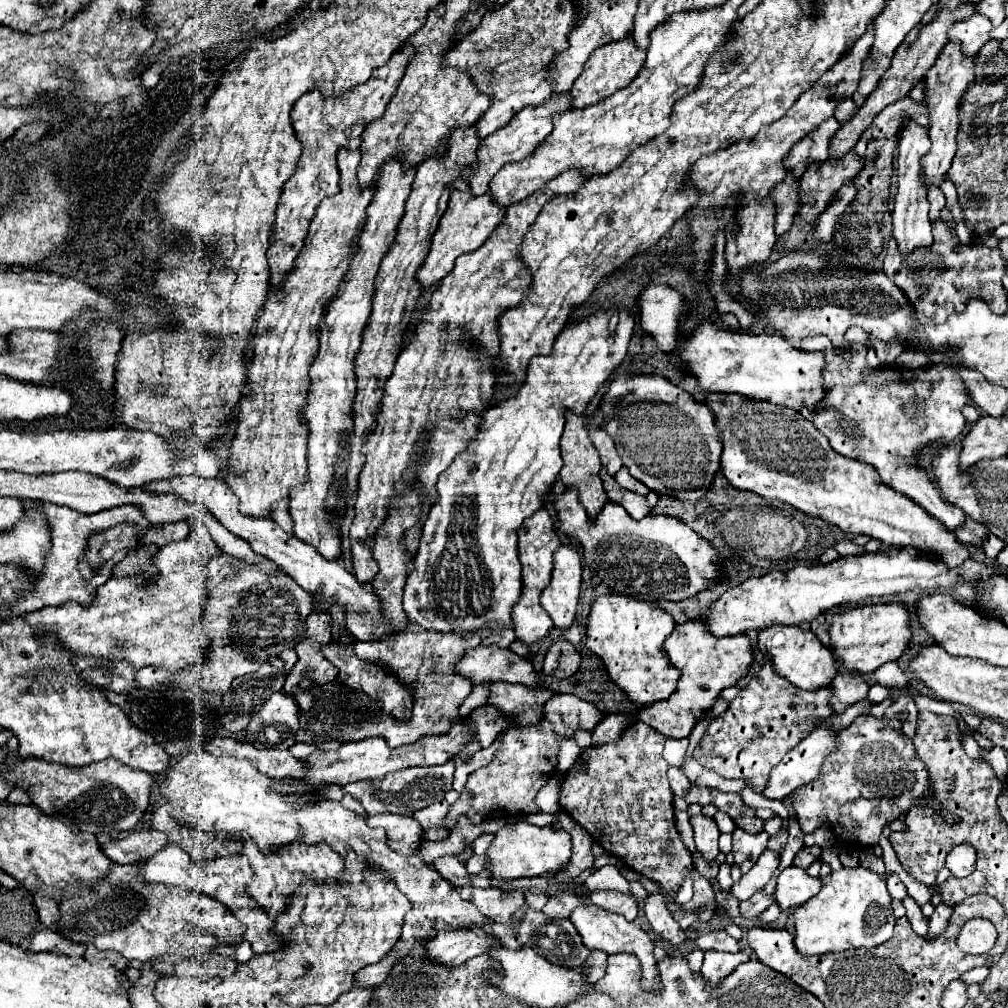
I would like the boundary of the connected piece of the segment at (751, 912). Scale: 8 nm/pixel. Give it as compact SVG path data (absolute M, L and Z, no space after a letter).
M755 892L749 900L745 900L745 902L741 902L739 904L739 910L741 910L741 916L745 916L745 918L755 918L755 916L759 916L763 910L767 910L769 906L773 904L773 894L765 894L765 892Z

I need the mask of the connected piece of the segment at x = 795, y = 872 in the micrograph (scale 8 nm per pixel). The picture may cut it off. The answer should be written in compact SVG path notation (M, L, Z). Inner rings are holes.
M789 866L785 868L777 878L777 890L775 890L775 902L781 906L781 910L799 906L807 902L807 898L819 894L821 876L809 876L805 868Z

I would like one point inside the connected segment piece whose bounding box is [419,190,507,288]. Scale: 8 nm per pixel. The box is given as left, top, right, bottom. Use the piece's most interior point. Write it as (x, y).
(469, 220)

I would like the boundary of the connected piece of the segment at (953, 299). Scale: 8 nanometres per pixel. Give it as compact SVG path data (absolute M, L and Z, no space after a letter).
M941 218L933 222L933 244L931 250L915 250L915 254L899 254L895 238L891 236L883 260L883 270L909 298L915 314L921 322L937 320L945 322L949 314L963 310L965 300L971 296L983 298L997 314L1007 312L1007 290L1001 278L1007 274L1007 260L1001 256L999 248L987 248L985 244L961 244L949 224Z

